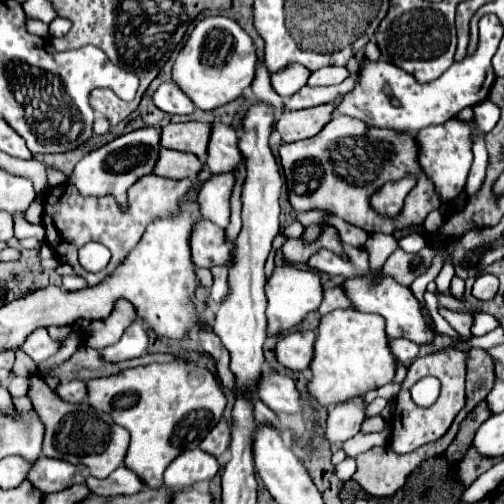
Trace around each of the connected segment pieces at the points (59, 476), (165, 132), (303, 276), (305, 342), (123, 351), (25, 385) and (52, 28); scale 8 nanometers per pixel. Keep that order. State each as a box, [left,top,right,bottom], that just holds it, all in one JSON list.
[[27,456,85,494],[161,122,209,162],[267,264,323,336],[275,330,315,372],[99,322,149,364],[9,376,29,396],[49,18,71,36]]

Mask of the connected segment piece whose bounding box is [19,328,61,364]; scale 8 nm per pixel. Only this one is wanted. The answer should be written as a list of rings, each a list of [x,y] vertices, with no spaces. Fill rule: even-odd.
[[[39,328],[39,330],[35,330],[35,332],[23,342],[23,346],[19,346],[19,348],[21,348],[23,352],[27,352],[27,354],[33,358],[35,364],[41,364],[41,362],[45,362],[47,358],[51,358],[51,356],[59,350],[59,346],[61,346],[61,342],[51,340],[51,336],[47,334],[47,330],[45,330],[45,328]]]

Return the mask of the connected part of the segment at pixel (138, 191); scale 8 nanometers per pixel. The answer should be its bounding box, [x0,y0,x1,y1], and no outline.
[43,174,193,286]

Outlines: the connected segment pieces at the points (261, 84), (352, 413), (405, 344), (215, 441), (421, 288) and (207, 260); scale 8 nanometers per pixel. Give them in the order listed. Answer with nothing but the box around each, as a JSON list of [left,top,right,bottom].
[[251,60,283,110],[325,398,365,444],[389,338,419,362],[199,420,231,458],[409,258,443,310],[191,220,235,268]]

